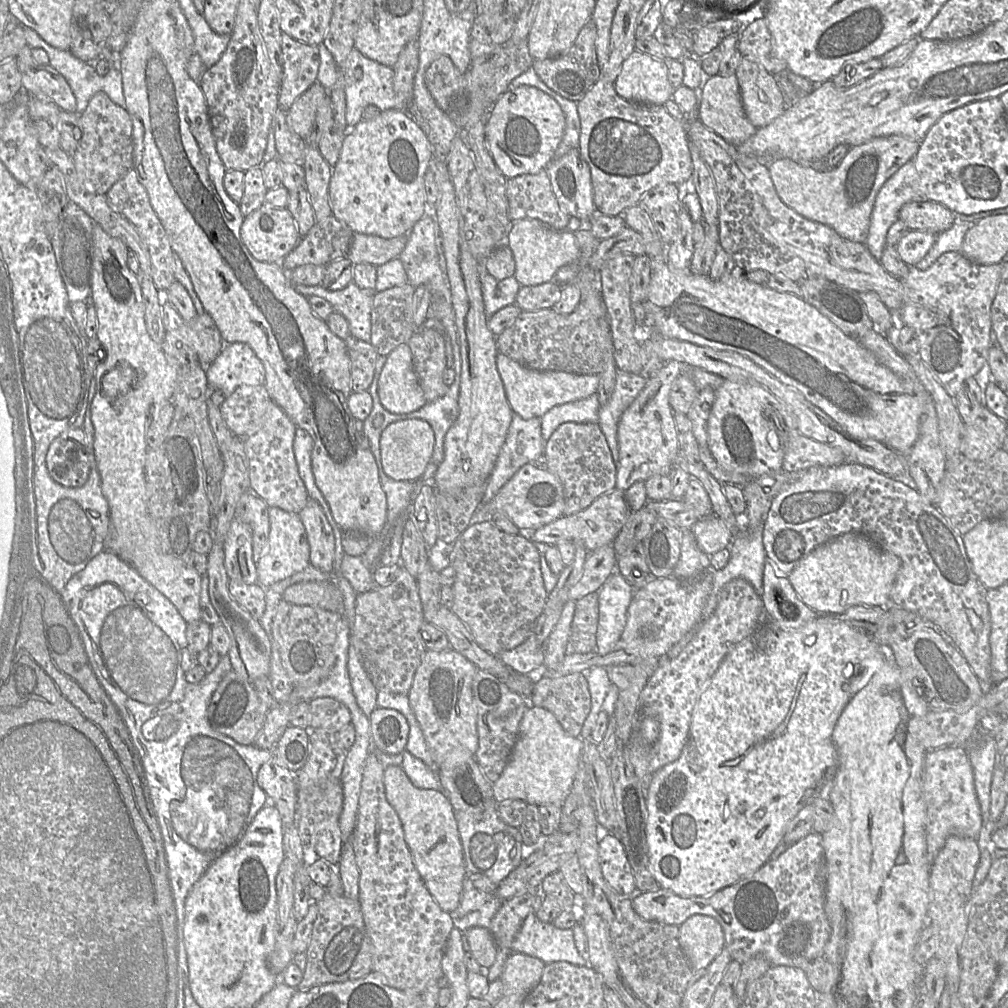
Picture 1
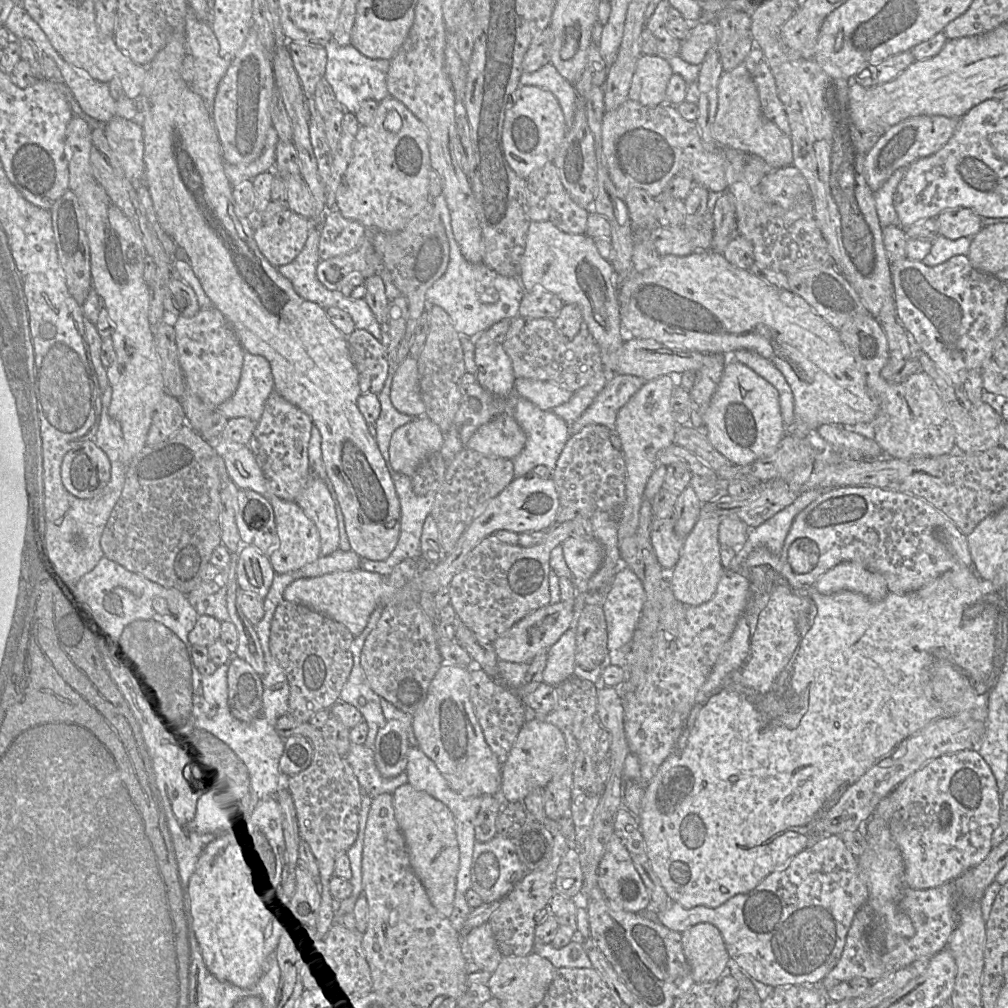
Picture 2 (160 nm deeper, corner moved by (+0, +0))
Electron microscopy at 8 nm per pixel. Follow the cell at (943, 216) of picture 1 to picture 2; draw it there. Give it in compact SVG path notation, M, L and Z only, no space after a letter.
M956 207L941 212L937 217L939 236L956 240L974 237L983 227L981 217L970 208Z

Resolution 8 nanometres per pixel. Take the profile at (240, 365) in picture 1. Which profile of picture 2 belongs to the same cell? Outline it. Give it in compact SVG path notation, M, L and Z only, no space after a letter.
M245 352L238 387L230 399L218 406L218 410L227 419L248 417L258 423L273 390L269 361L261 355Z

